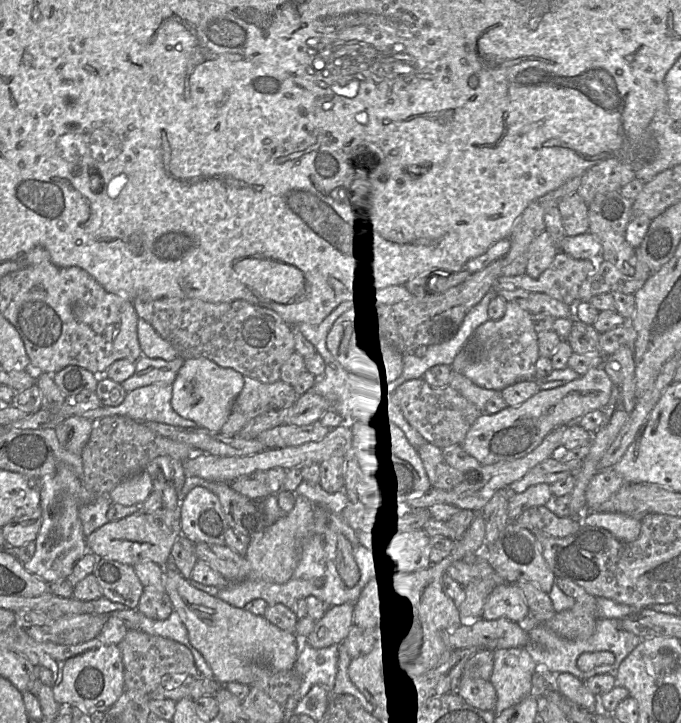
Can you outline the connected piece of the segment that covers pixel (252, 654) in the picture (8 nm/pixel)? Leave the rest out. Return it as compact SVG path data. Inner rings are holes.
M165 569L163 583L192 646L203 655L214 679L220 684L236 681L249 685L252 682L252 664L263 661L275 671L292 669L292 641L296 641L292 632L279 629L262 615L232 606L194 587L179 571Z

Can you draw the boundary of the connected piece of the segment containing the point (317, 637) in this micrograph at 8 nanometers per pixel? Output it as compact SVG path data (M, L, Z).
M348 603L327 608L324 615L315 621L312 630L302 639L318 647L342 642L351 627L352 609L353 604Z

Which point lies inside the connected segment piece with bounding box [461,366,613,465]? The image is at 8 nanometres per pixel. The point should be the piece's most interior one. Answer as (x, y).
(512, 433)

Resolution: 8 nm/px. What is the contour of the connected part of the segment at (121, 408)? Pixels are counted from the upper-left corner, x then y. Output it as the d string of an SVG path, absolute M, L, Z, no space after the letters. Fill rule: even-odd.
M152 384L135 389L115 407L106 406L106 417L126 416L136 421L149 421L176 427L196 428L197 425L177 414L171 406L172 385Z

